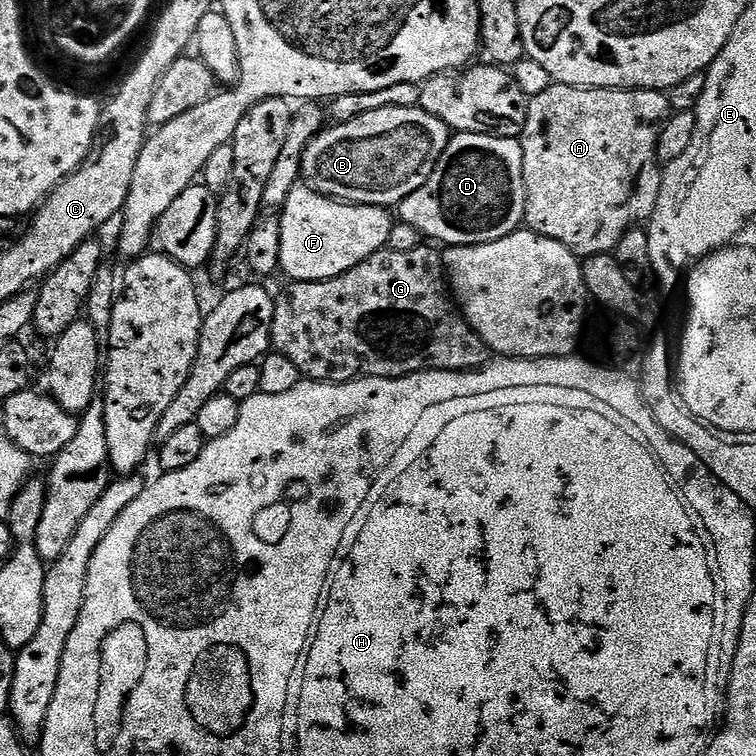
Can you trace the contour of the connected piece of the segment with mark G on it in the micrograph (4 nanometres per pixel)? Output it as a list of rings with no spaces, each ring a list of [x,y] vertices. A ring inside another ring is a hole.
[[[421,246],[414,250],[381,250],[375,252],[370,258],[358,262],[346,274],[338,274],[329,280],[297,280],[287,285],[284,297],[276,300],[274,310],[274,322],[272,323],[272,348],[277,352],[283,352],[294,366],[298,366],[301,377],[306,380],[317,380],[323,384],[345,384],[351,380],[362,380],[365,376],[370,378],[402,378],[415,372],[475,372],[477,368],[483,368],[490,360],[490,349],[486,342],[475,330],[468,325],[468,321],[458,311],[453,297],[450,295],[449,285],[446,283],[444,270],[444,257],[439,251]]]

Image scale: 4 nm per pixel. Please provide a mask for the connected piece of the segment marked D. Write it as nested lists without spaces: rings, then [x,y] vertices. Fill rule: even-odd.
[[[455,133],[430,178],[414,194],[398,205],[398,216],[403,223],[414,226],[421,237],[441,240],[441,245],[485,244],[506,238],[524,224],[526,214],[526,182],[522,170],[522,146],[519,139],[498,138],[490,134]]]

